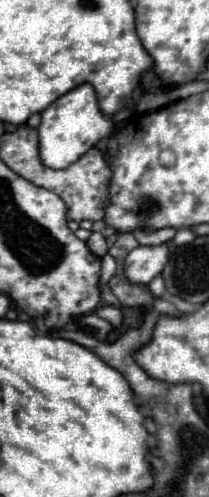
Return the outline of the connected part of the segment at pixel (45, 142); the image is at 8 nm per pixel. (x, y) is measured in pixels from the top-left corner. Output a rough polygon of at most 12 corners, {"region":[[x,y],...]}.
{"region":[[85,83],[41,113],[41,163],[67,169],[113,121]]}

